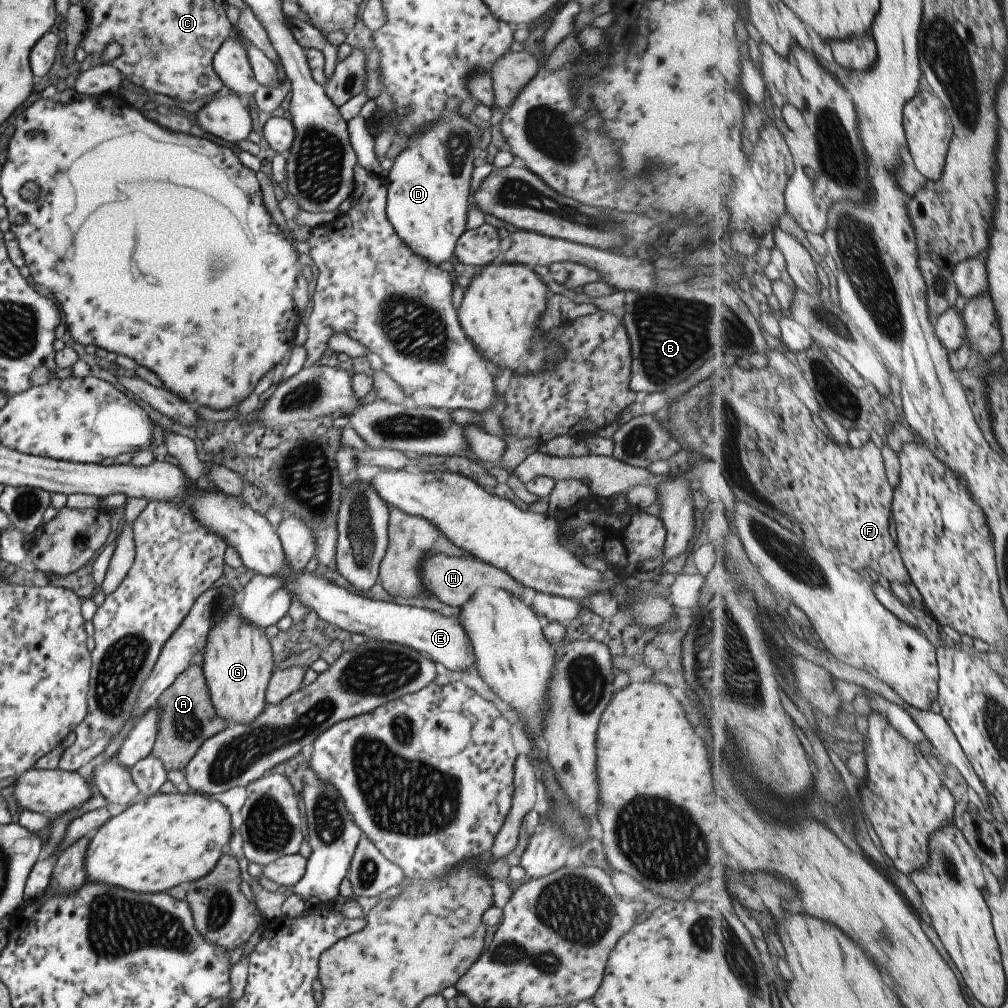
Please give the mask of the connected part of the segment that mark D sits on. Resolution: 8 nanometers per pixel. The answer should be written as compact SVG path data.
M445 109L443 118L438 123L431 125L422 135L415 135L404 141L403 152L395 158L394 165L385 179L388 188L388 221L411 252L436 267L449 262L452 256L455 256L458 240L466 231L474 153L480 145L482 134L478 122L459 116L458 110L450 112Z

